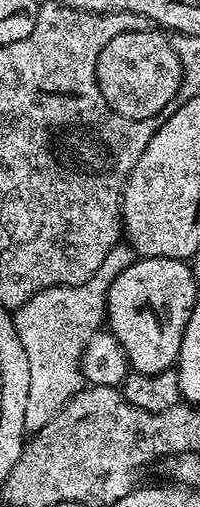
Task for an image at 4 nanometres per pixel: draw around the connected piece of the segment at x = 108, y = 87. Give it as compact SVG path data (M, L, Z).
M151 29L117 31L103 49L98 50L100 58L94 56L94 88L99 87L112 110L129 120L159 117L159 113L177 99L182 81L182 64L173 41L168 36L166 38L165 33Z

